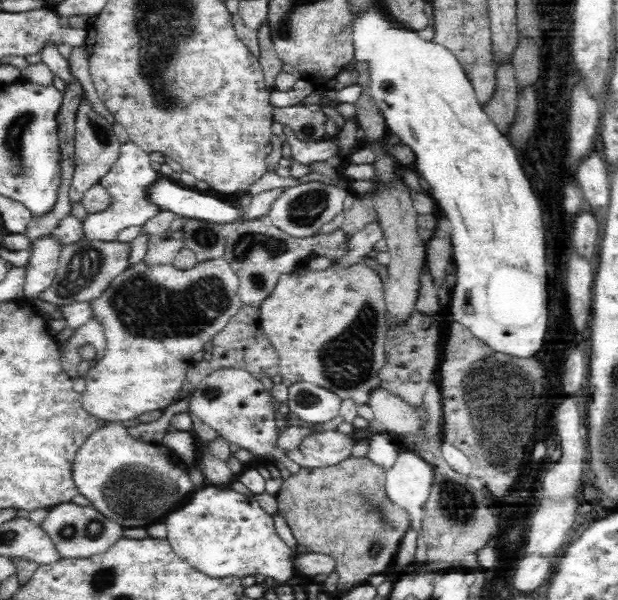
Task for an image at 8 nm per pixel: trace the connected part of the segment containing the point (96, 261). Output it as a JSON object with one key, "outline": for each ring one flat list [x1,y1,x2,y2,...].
{"outline":[[83,236,78,242,61,245,55,277,40,299,62,307,68,304,85,304,90,297,98,296,110,281,126,270,130,264,132,243,89,239]]}

